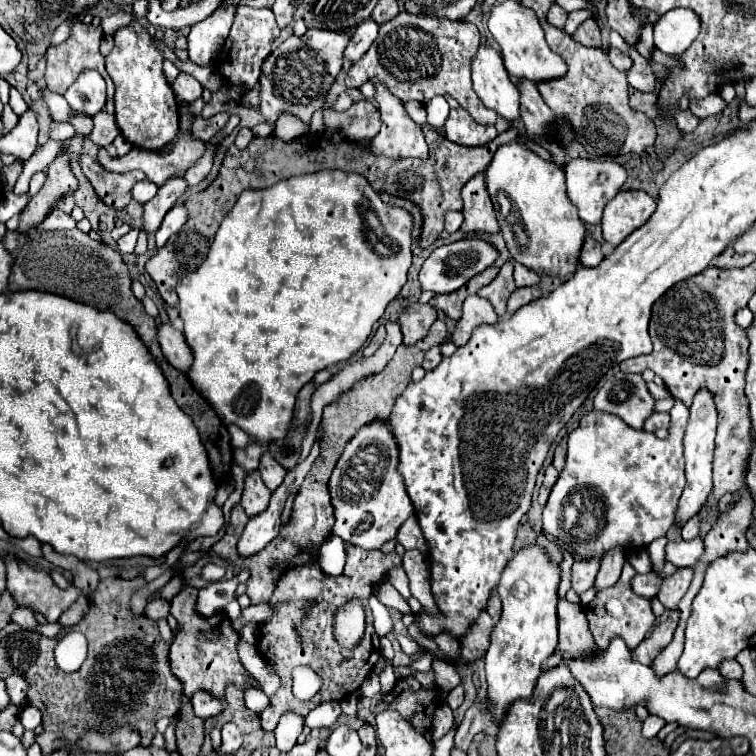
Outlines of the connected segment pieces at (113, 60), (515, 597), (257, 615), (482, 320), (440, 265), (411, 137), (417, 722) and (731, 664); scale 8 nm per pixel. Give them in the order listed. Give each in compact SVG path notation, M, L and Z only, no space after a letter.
M133 22L113 34L115 46L105 58L107 74L115 84L115 118L127 142L145 150L163 148L179 128L179 112L173 90L163 76L163 54L149 32Z
M527 544L515 552L507 562L497 592L503 604L503 614L491 634L491 646L485 654L485 670L489 684L489 698L493 704L495 722L505 716L505 708L517 698L529 698L543 672L545 660L557 648L557 588L561 582L561 568L553 562L545 548Z
M255 604L255 606L249 606L249 608L243 608L241 610L241 616L237 620L231 620L231 626L235 632L241 632L243 626L247 626L249 622L265 622L269 616L271 616L271 608L267 604Z
M473 294L463 302L463 316L451 334L451 342L455 346L463 346L467 344L467 340L471 338L471 332L477 326L495 324L495 322L499 322L499 316L495 314L493 306L485 298L479 298L477 294Z
M463 238L459 242L439 246L431 252L431 256L423 262L423 268L419 272L419 282L423 290L431 290L435 294L449 294L459 290L463 284L467 284L473 276L481 274L485 268L493 266L493 262L499 258L499 252L495 246L481 238Z
M377 78L371 80L375 86L375 102L381 110L381 132L371 140L371 150L381 152L389 158L421 158L427 160L427 144L421 126L415 124L405 108Z
M415 678L397 680L393 692L377 694L373 698L359 698L357 718L369 724L369 716L375 716L381 710L397 710L417 732L431 730L429 704L437 700L435 690L423 690L417 686Z
M725 660L725 662L721 662L721 666L717 670L721 672L721 676L725 676L729 680L739 680L741 674L743 674L743 670L741 670L737 660Z

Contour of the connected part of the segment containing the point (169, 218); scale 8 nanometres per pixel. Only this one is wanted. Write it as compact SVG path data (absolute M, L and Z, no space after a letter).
M177 204L175 208L171 208L165 214L159 230L155 232L155 246L157 248L163 248L165 242L169 240L169 236L173 236L177 230L181 230L181 226L185 224L185 220L187 220L187 212L185 212L183 204Z

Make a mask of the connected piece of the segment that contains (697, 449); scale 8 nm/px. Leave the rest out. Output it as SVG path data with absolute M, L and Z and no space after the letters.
M701 390L697 392L693 406L689 408L689 424L687 424L687 432L685 432L685 476L687 476L687 484L683 488L683 494L679 498L679 506L677 506L677 518L675 518L675 526L683 526L689 518L697 516L699 510L703 508L707 496L709 496L709 488L713 488L711 482L711 462L713 462L713 440L715 440L715 428L717 428L717 410L713 404L713 396L709 396L709 392Z

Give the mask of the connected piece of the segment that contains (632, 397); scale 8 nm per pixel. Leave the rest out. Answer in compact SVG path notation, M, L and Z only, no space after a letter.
M617 372L595 396L595 410L615 414L631 428L641 428L653 412L653 396L649 394L641 374Z

